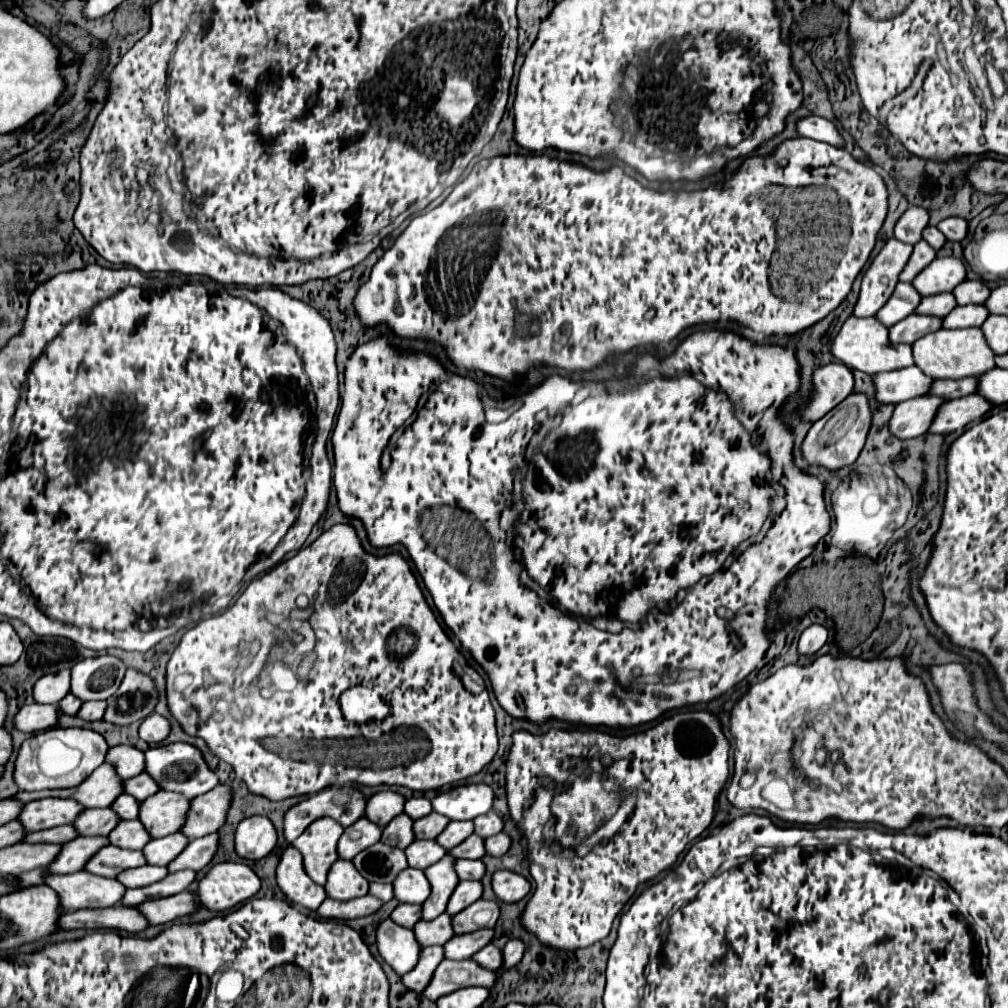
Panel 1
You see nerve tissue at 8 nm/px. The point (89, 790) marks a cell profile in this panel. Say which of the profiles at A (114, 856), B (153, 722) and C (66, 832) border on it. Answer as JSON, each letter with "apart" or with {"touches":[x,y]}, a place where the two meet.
{"A":"apart","B":"apart","C":"apart"}

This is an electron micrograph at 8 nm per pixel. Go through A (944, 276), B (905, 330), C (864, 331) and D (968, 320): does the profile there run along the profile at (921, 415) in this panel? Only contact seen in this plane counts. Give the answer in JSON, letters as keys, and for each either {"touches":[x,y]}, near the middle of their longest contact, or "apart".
{"A":"apart","B":"apart","C":"apart","D":"apart"}

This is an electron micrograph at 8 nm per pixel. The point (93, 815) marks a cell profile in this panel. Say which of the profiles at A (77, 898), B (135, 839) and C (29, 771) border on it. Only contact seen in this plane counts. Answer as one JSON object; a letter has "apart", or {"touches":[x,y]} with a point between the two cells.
{"A":"apart","B":{"touches":[115,827]},"C":"apart"}

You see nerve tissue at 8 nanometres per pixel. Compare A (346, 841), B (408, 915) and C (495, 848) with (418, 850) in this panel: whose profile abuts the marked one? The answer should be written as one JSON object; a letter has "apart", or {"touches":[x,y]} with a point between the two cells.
{"A":"apart","B":"apart","C":"apart"}

